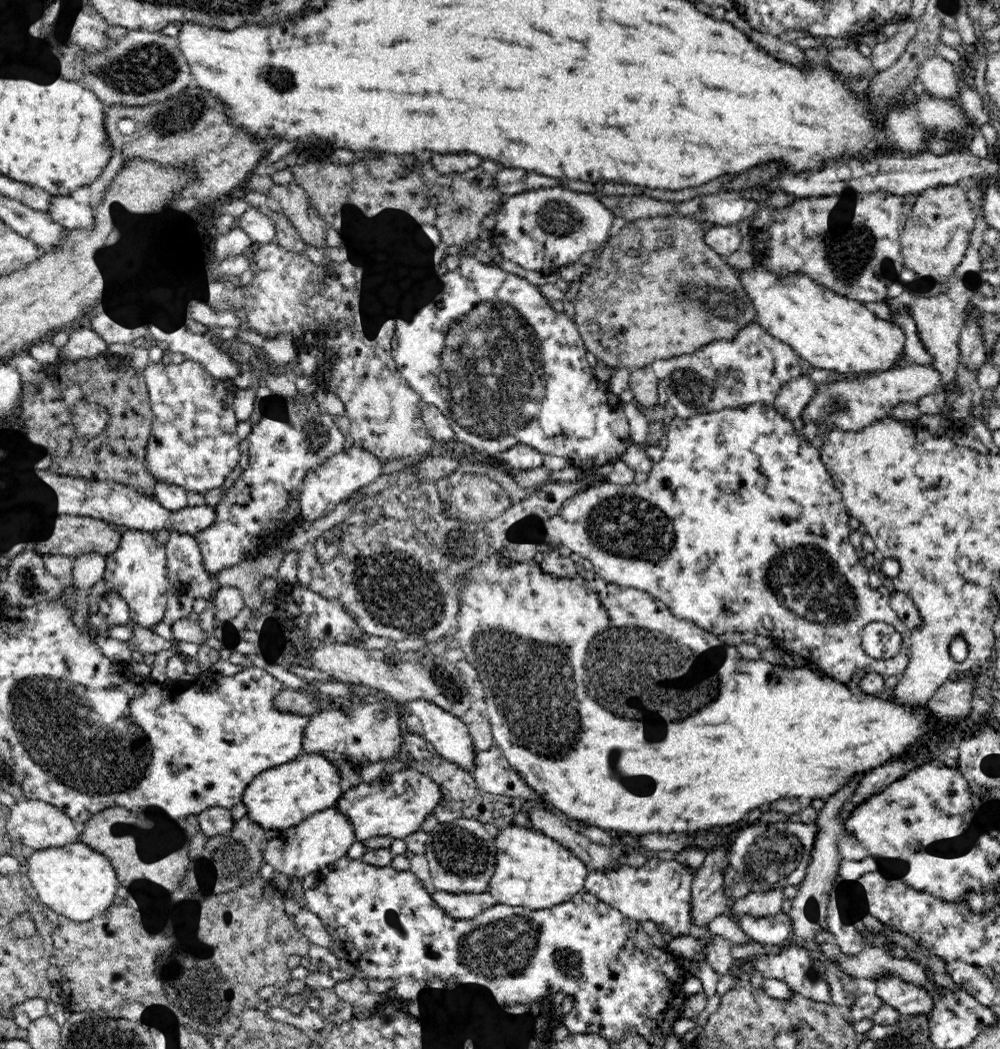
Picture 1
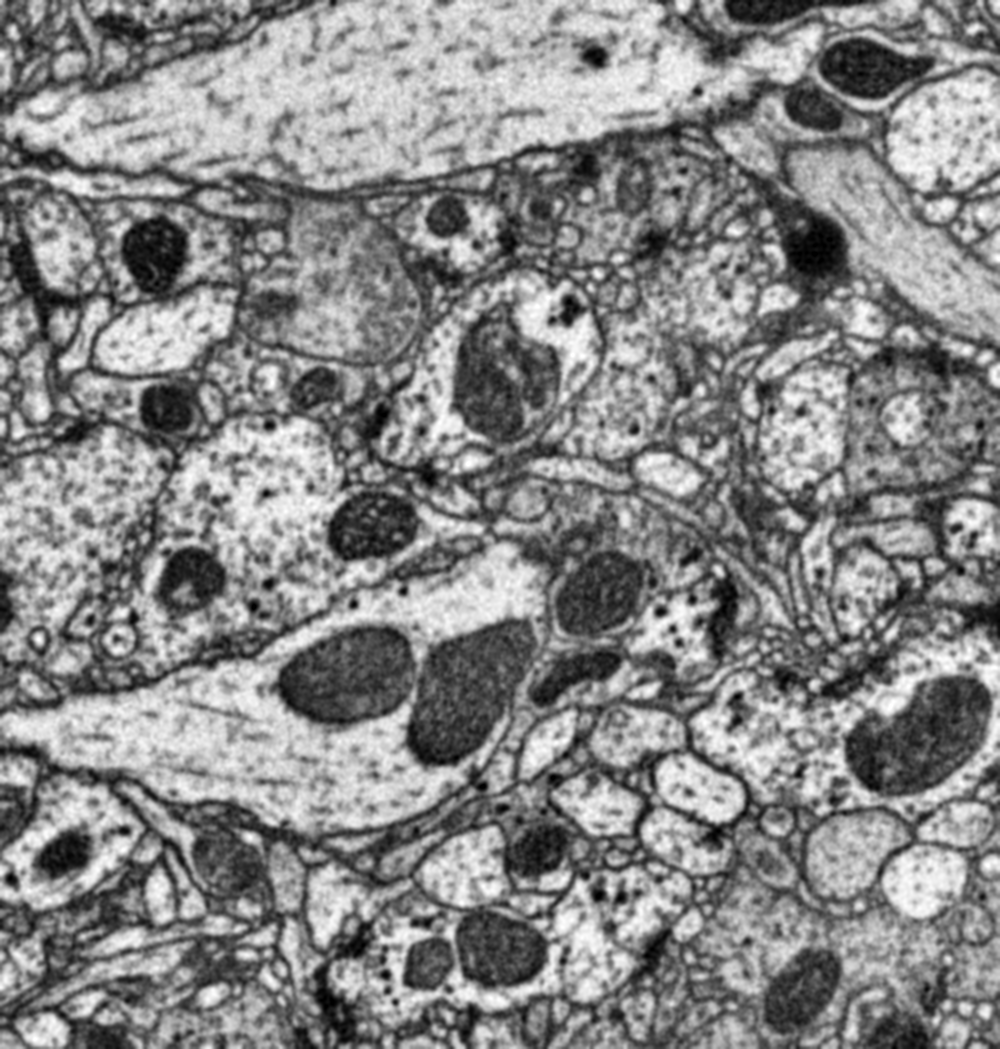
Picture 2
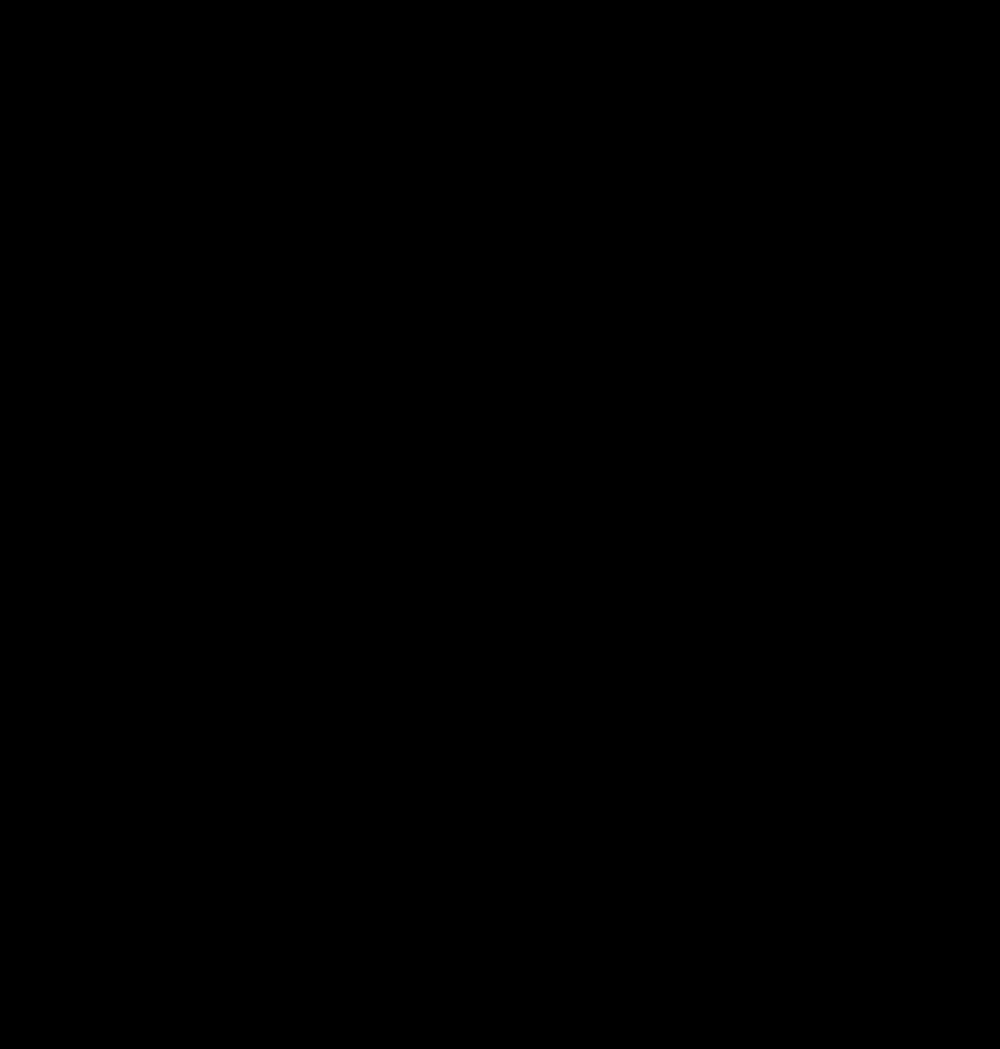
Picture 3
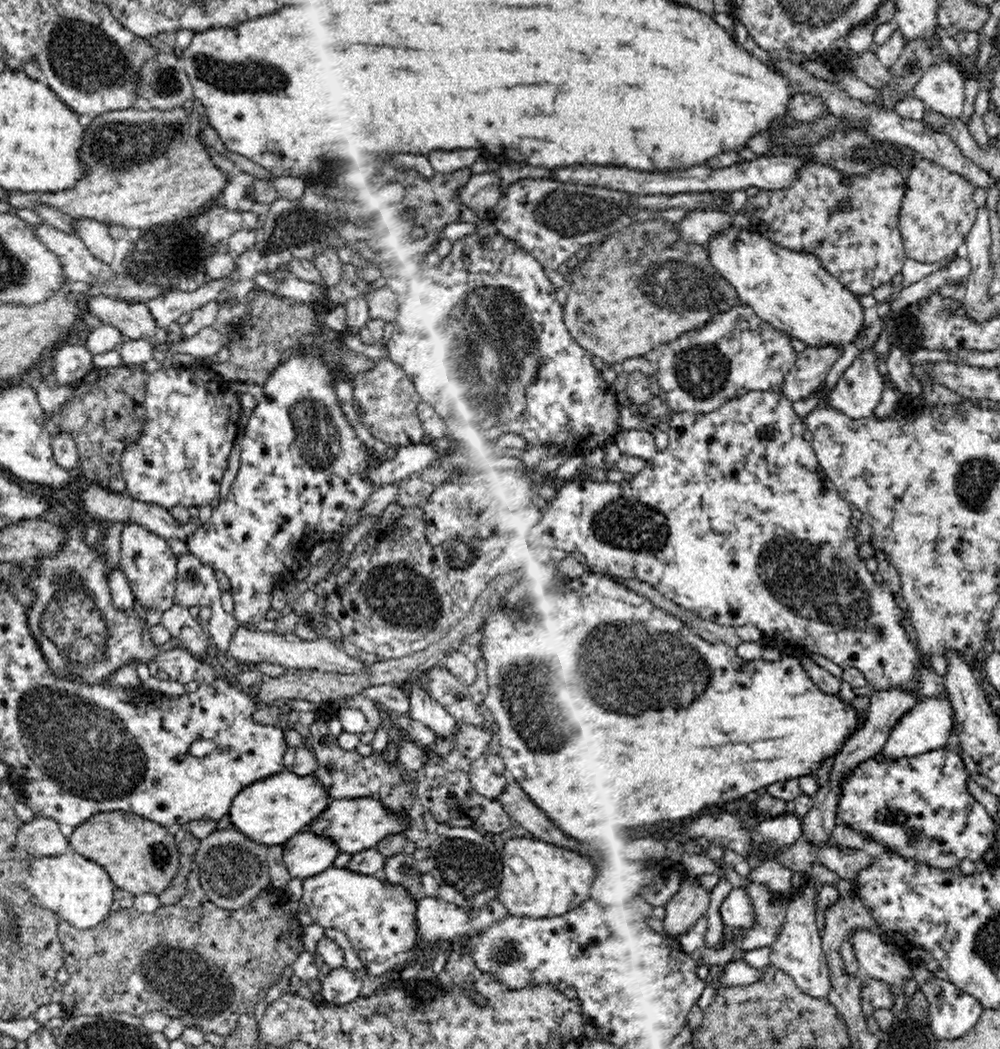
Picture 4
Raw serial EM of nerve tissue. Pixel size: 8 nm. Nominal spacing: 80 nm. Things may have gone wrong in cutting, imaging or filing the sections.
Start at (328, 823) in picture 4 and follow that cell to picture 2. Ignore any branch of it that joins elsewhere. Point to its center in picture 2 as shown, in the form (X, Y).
(602, 809)

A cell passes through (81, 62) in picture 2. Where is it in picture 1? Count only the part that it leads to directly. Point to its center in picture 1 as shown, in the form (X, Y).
(941, 79)

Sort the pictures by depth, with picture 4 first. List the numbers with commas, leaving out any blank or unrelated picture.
4, 1, 2

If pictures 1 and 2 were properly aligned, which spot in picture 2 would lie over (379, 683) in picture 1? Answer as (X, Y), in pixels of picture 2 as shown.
(620, 683)

